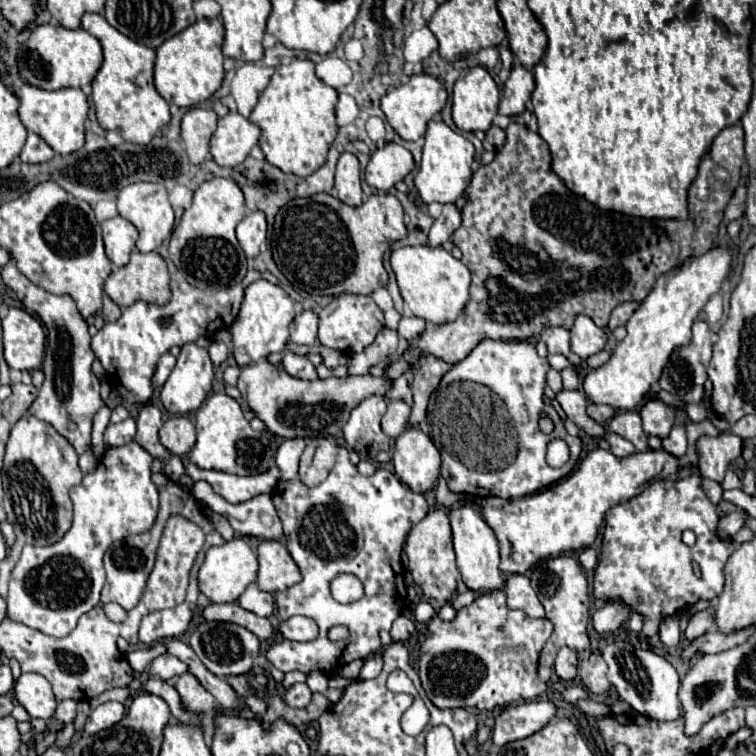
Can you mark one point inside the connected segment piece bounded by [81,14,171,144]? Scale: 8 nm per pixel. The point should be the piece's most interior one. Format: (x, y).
(125, 99)

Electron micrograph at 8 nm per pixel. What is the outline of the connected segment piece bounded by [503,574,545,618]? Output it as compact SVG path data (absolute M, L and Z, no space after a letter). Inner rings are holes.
M511 574L505 582L505 594L507 594L507 606L511 608L519 608L523 610L527 616L531 618L543 618L545 610L537 598L537 594L533 592L533 588L529 586L529 578L521 576L521 574Z

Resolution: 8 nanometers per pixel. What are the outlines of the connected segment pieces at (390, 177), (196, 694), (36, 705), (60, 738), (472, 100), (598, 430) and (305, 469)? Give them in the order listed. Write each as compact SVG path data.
M387 142L371 154L365 168L365 182L377 190L389 190L399 180L403 180L413 170L413 166L415 162L407 148Z
M185 672L179 678L171 678L169 682L179 690L179 694L183 698L183 704L187 706L187 710L191 710L191 712L203 712L201 725L205 743L210 748L214 735L213 717L215 715L215 706L217 706L213 694L207 692L201 686L201 682L191 672Z
M21 674L15 680L15 698L31 718L49 720L57 708L51 684L41 674Z
M69 724L69 726L65 726L61 732L57 732L57 740L55 740L55 746L59 748L59 750L65 750L67 746L69 746L69 742L71 742L71 738L73 738L73 724Z
M473 66L453 86L453 122L463 132L487 130L499 110L499 88L483 66Z
M561 390L555 394L561 410L565 412L565 416L569 420L573 420L581 430L585 430L591 436L603 436L603 426L599 426L597 422L591 422L591 418L587 418L585 414L585 398L581 390Z
M333 438L309 440L299 466L299 476L303 478L303 482L307 486L321 484L327 478L331 466L335 464L335 454L337 454L337 442Z

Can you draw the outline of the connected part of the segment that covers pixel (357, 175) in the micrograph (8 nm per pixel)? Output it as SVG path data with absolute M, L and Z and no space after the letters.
M343 152L337 162L335 170L335 188L337 188L337 198L349 206L359 206L363 200L361 192L361 170L359 170L359 160L355 154Z

